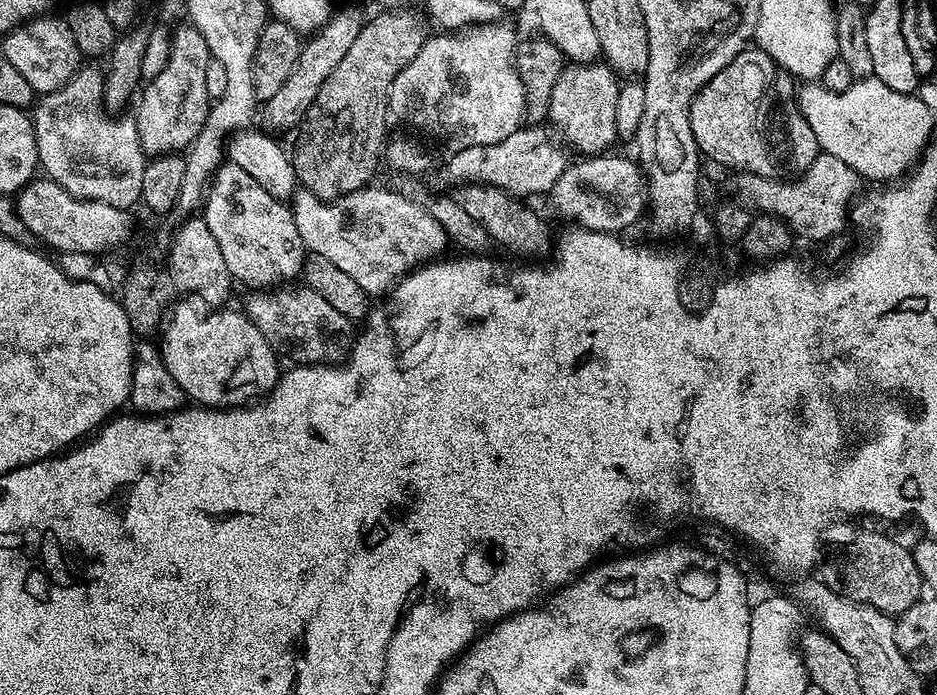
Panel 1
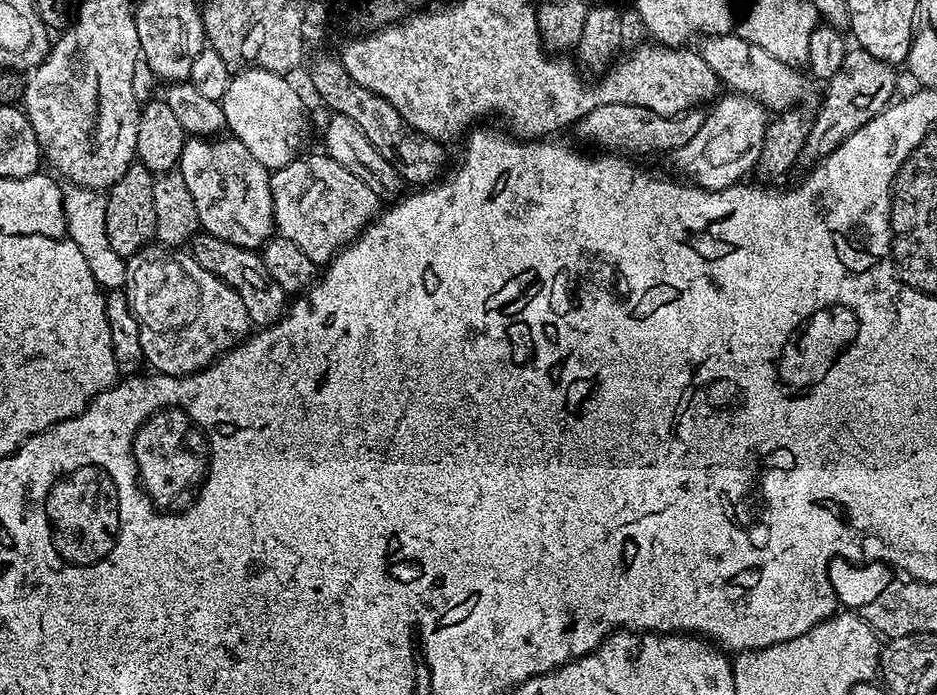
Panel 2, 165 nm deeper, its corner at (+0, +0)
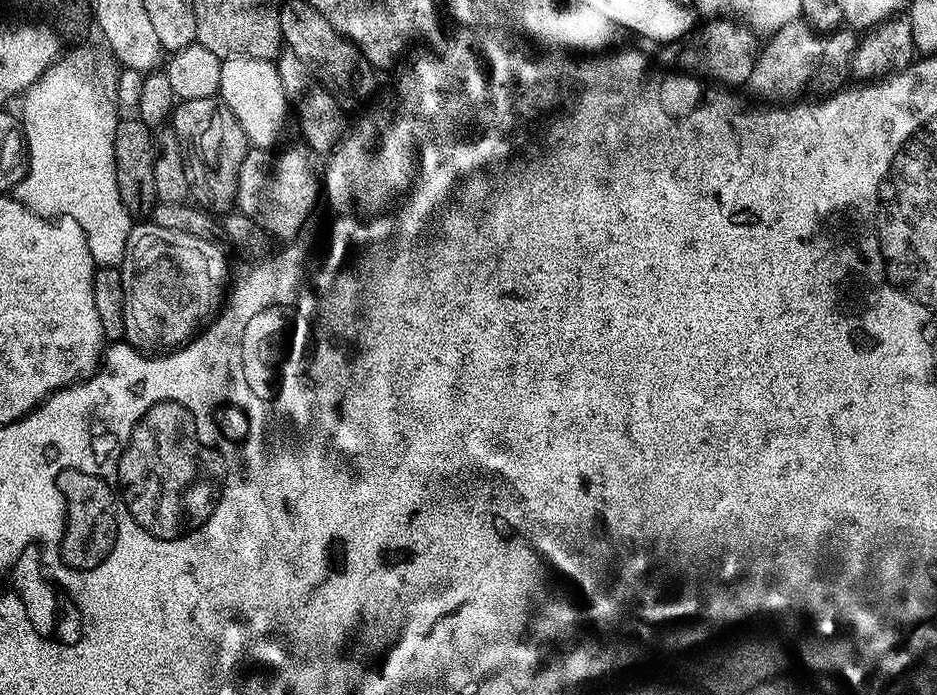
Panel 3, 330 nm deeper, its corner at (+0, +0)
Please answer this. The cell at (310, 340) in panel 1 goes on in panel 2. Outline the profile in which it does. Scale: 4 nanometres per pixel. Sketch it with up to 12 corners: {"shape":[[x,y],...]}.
{"shape":[[203,230],[191,259],[242,298],[249,321],[275,324],[286,294],[264,257]]}

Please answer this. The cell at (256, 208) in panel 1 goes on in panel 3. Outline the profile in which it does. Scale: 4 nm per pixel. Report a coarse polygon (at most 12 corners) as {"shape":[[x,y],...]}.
{"shape":[[211,96],[170,116],[188,191],[216,214],[234,204],[250,147],[238,118]]}

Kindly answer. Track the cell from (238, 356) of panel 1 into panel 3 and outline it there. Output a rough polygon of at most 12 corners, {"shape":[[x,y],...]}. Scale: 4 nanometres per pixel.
{"shape":[[133,223],[118,267],[124,331],[152,354],[220,311],[212,238]]}

